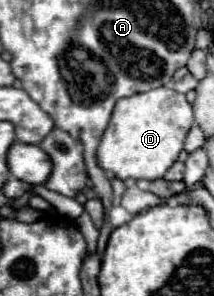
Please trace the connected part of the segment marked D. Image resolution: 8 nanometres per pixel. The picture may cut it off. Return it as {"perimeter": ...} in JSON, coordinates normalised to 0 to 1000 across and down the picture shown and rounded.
{"perimeter":[[[734,294],[687,314],[575,328],[537,348],[519,409],[453,503],[453,551],[528,598],[584,605],[752,605],[827,544],[874,443],[902,429],[902,368],[855,314]]]}

